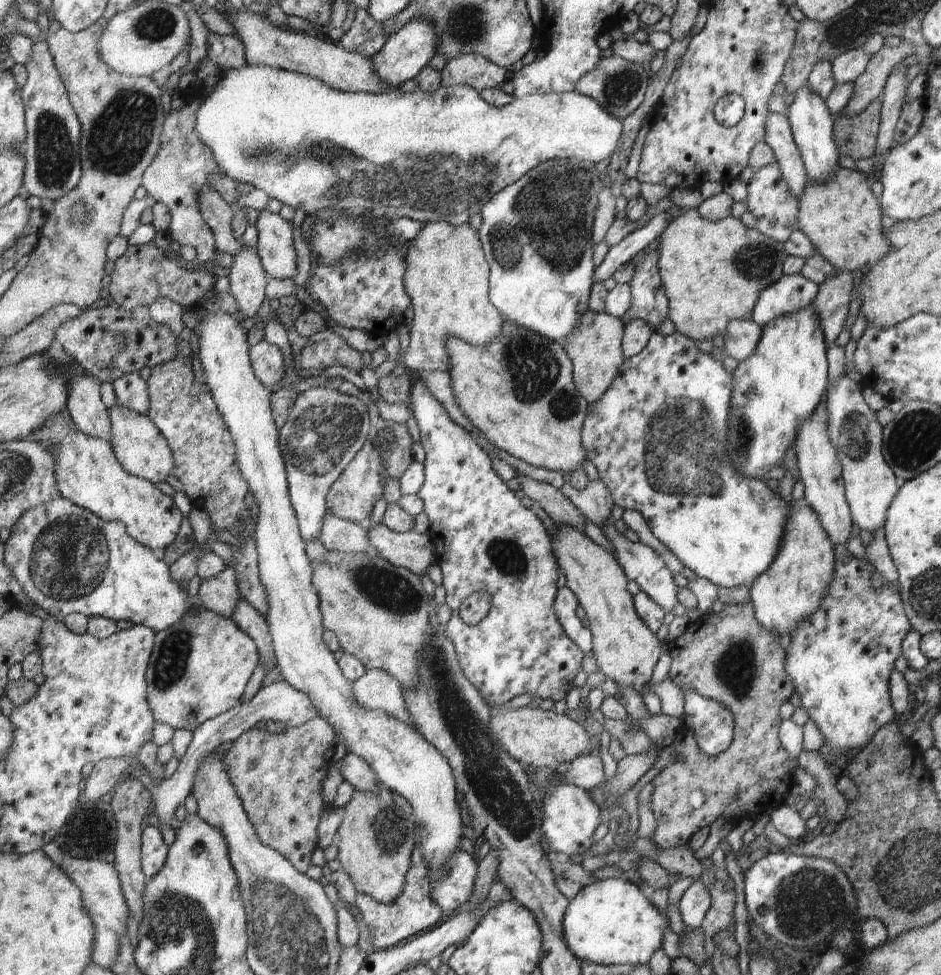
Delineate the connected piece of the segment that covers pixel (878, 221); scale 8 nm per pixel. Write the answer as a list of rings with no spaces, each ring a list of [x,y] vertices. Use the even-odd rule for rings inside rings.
[[[838,166],[828,182],[806,182],[802,196],[797,200],[797,229],[816,246],[817,252],[836,271],[852,274],[866,264],[878,262],[892,250],[884,235],[881,206],[870,189],[870,181],[859,170]]]

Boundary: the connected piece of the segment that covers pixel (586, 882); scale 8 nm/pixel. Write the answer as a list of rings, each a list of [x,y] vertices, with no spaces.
[[[570,860],[552,863],[551,869],[556,888],[560,890],[562,896],[570,901],[582,888],[586,888],[598,880],[592,875],[593,872],[588,872],[581,864],[574,864]]]

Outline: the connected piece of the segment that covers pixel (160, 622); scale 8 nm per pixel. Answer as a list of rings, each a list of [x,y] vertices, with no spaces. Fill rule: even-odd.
[[[61,496],[26,510],[9,529],[10,537],[4,545],[4,564],[10,566],[10,572],[20,582],[24,594],[46,614],[60,619],[71,613],[102,616],[120,625],[142,625],[158,633],[176,624],[193,603],[198,602],[197,597],[191,598],[188,590],[172,580],[169,566],[161,556],[135,542],[122,522],[104,522],[90,510]]]

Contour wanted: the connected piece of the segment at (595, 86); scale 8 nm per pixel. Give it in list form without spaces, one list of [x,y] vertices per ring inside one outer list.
[[[612,55],[610,58],[602,58],[602,62],[598,62],[598,66],[594,70],[586,72],[576,82],[575,92],[594,98],[606,112],[610,112],[614,118],[624,121],[644,102],[649,82],[649,74],[642,65]]]

